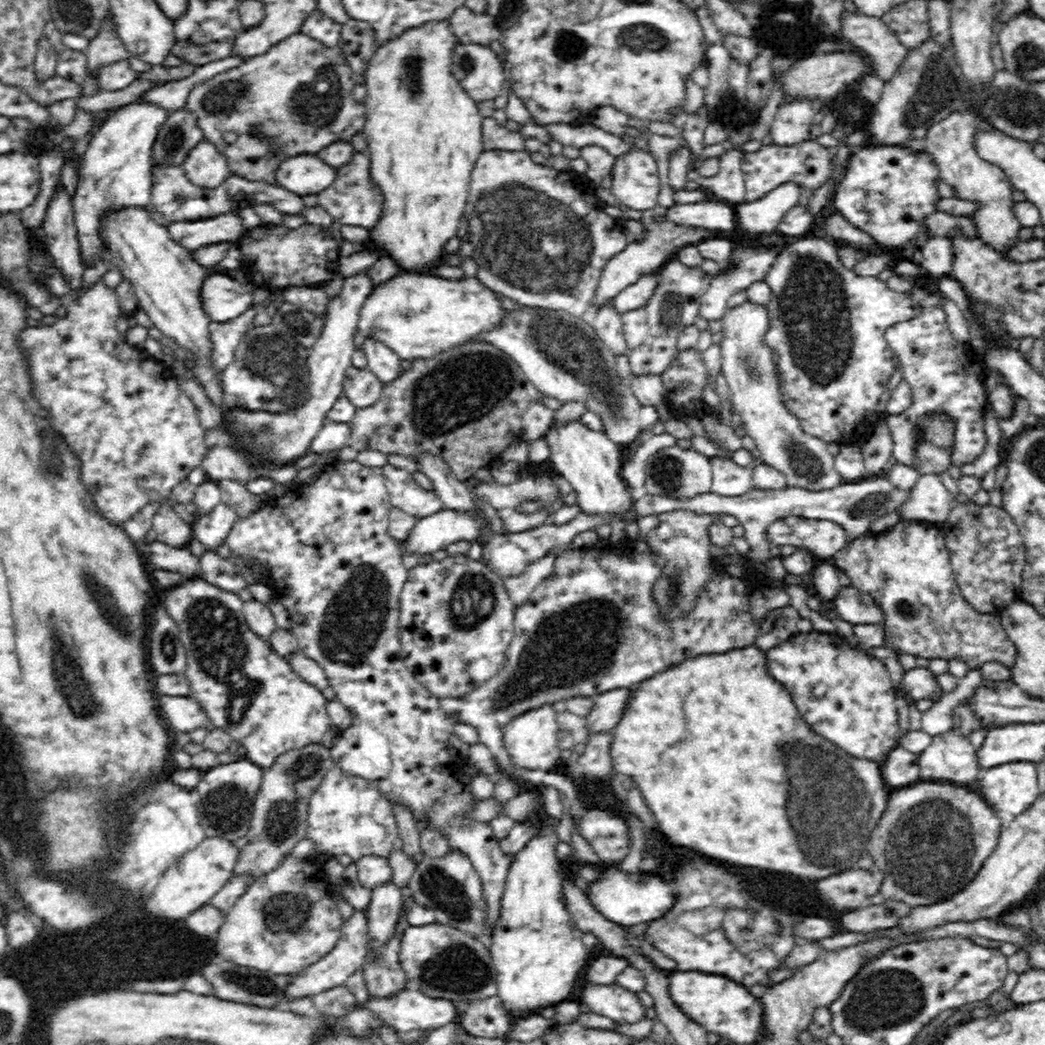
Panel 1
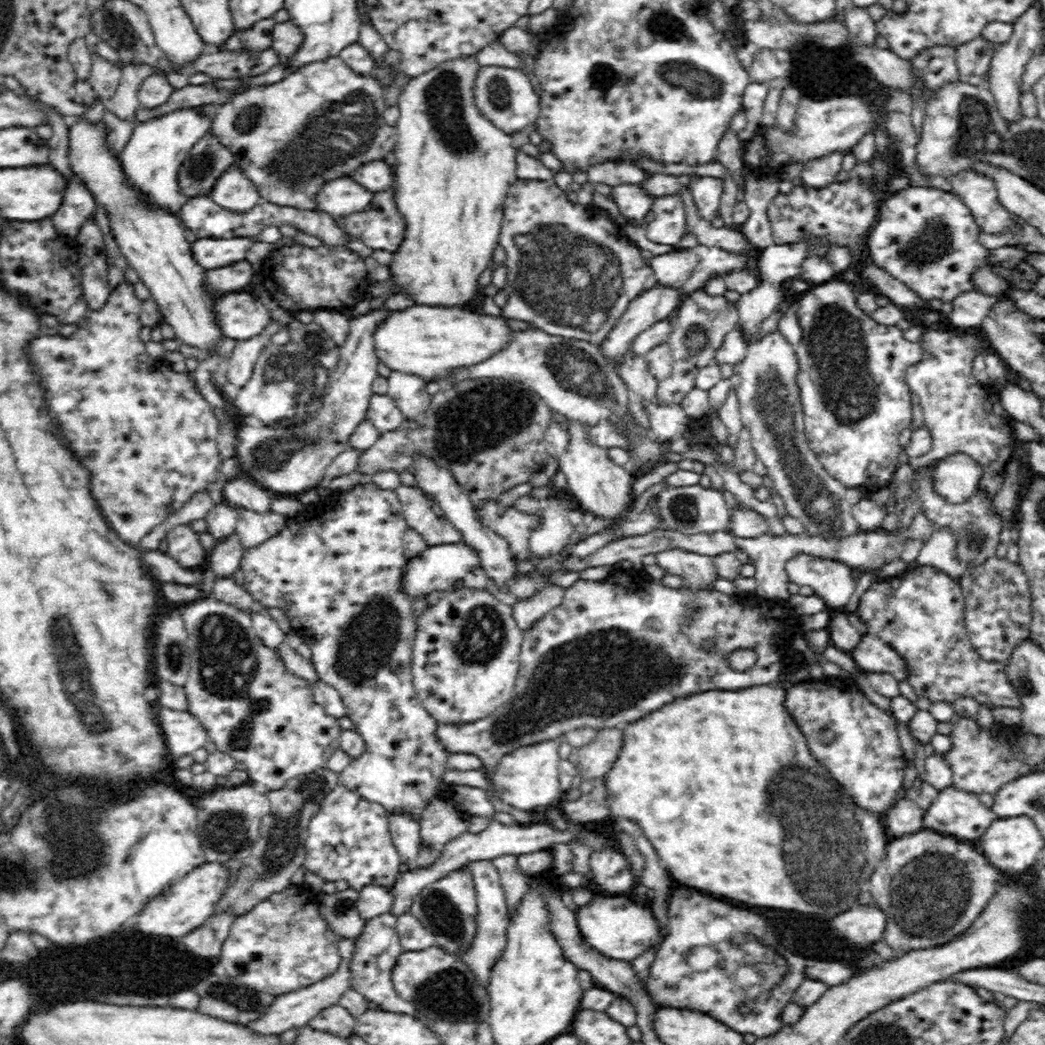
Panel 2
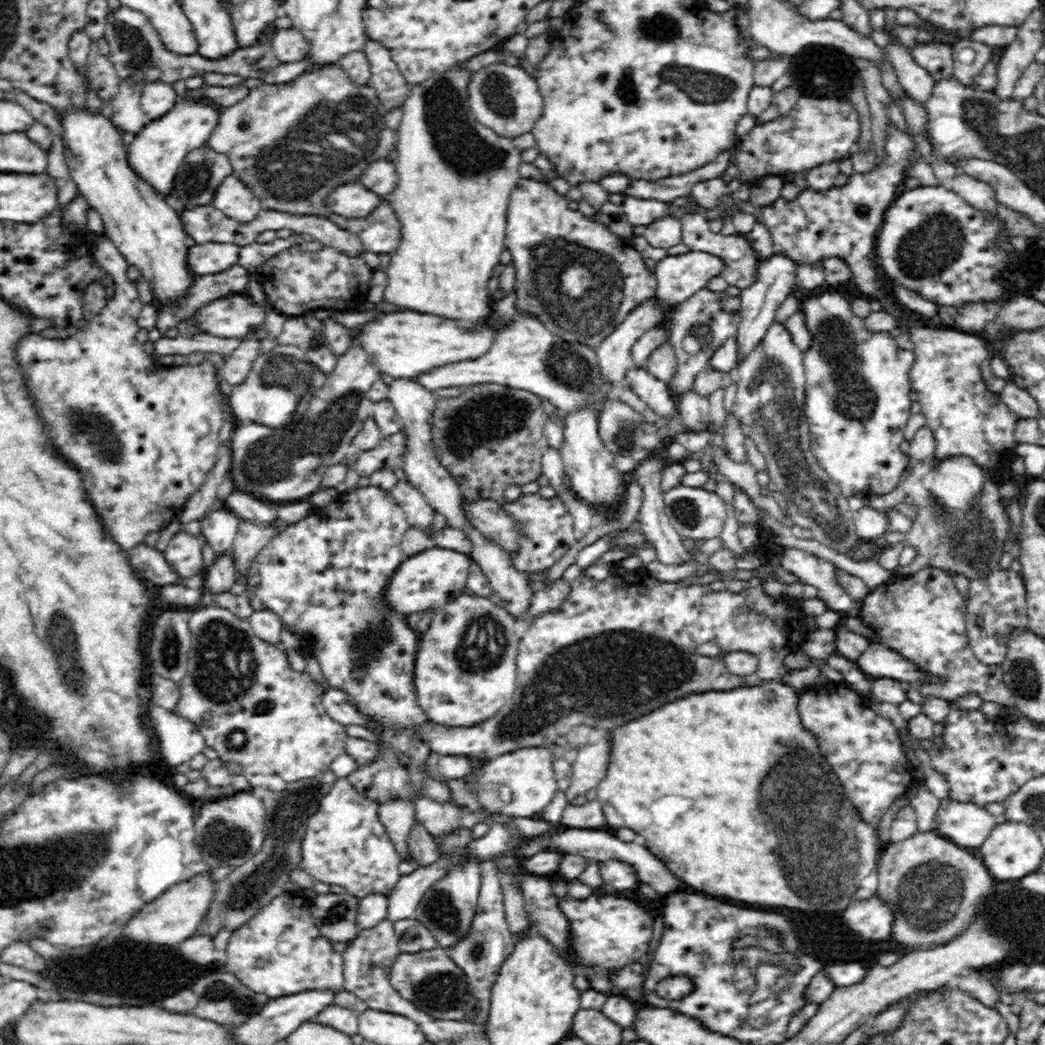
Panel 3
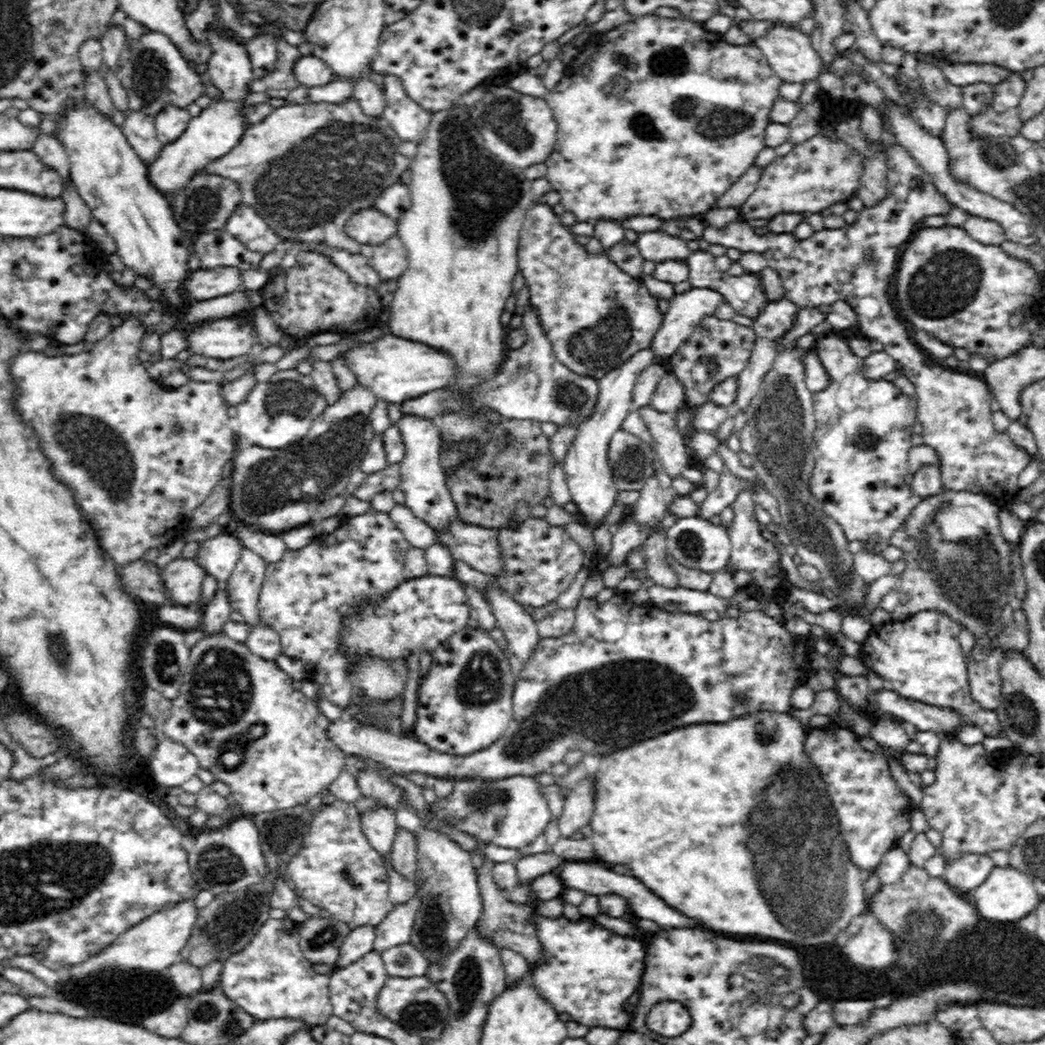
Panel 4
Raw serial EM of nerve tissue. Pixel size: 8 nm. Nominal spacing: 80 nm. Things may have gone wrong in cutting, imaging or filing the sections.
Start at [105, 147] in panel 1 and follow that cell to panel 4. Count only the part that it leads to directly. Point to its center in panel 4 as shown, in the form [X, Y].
[218, 129]

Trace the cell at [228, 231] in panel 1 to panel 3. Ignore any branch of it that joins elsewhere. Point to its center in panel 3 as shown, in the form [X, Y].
[209, 259]

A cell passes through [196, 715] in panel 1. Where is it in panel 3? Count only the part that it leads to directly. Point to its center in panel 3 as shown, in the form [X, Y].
[180, 741]

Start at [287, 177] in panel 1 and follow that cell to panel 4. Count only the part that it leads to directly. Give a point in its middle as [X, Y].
[371, 226]

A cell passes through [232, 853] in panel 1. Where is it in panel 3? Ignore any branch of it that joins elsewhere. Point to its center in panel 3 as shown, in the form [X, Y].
[171, 920]

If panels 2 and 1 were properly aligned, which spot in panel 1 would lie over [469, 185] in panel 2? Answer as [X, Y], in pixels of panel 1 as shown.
[440, 160]

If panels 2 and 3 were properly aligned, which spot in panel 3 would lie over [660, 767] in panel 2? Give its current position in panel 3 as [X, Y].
[660, 767]

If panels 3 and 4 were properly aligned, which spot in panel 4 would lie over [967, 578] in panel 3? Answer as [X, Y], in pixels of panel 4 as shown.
[967, 616]

